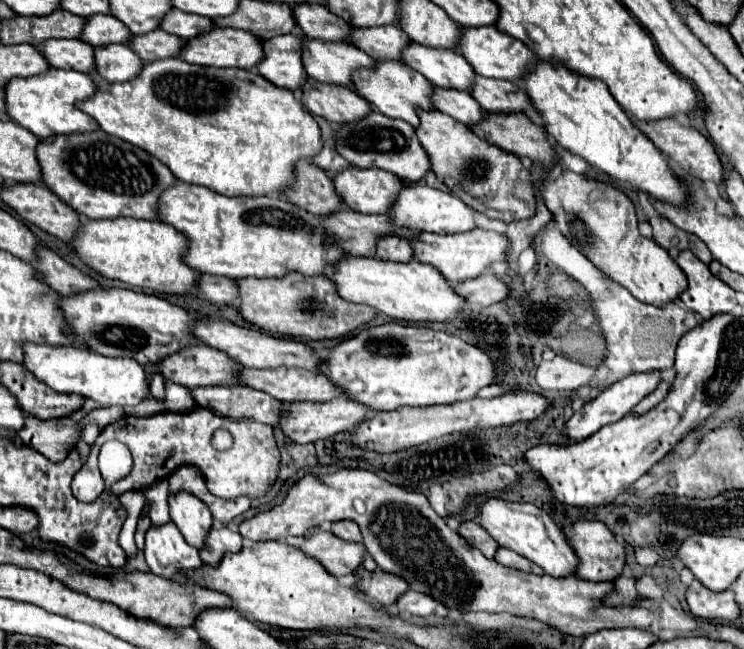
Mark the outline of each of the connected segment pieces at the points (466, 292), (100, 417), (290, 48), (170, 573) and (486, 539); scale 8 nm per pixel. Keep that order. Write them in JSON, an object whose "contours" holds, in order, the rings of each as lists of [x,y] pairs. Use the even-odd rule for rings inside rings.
{"contours":[[[[485,272],[483,276],[477,276],[473,280],[455,284],[455,290],[461,296],[465,296],[469,304],[481,304],[481,306],[491,306],[495,302],[503,302],[511,294],[509,284],[505,284],[491,272]]],[[[119,406],[95,408],[95,410],[91,410],[79,424],[81,424],[81,428],[85,428],[89,422],[95,422],[95,424],[99,426],[99,430],[103,430],[103,428],[107,428],[111,422],[115,422],[115,420],[119,420],[119,418],[123,418],[123,416],[125,416],[125,410],[119,408]]],[[[285,34],[265,40],[265,60],[257,66],[257,72],[275,86],[299,90],[309,80],[301,60],[303,40],[303,34]]],[[[167,522],[163,526],[151,526],[145,534],[145,560],[151,568],[153,574],[157,576],[163,576],[163,578],[175,578],[175,580],[185,580],[185,578],[179,578],[179,572],[181,570],[195,570],[199,566],[203,566],[203,560],[199,558],[199,550],[197,548],[191,548],[179,528],[173,524],[173,522]]],[[[461,522],[459,530],[457,530],[473,548],[481,550],[487,558],[495,556],[495,550],[499,548],[499,544],[475,522]]]]}

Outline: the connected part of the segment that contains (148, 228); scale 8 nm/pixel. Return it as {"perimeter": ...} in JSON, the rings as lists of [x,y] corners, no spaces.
{"perimeter":[[[87,220],[71,244],[87,266],[129,286],[151,288],[165,294],[189,294],[199,290],[195,288],[195,280],[199,280],[201,272],[187,268],[187,264],[179,260],[179,252],[187,248],[187,240],[183,240],[171,224],[149,220]]]}

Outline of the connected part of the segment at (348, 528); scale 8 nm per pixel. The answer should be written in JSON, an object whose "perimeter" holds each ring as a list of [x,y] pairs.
{"perimeter":[[[337,520],[333,526],[331,526],[331,532],[335,536],[339,536],[341,540],[347,540],[347,542],[361,542],[361,532],[359,532],[359,526],[351,520]]]}

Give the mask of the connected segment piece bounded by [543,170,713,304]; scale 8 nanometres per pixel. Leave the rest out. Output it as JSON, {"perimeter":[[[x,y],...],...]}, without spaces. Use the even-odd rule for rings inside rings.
{"perimeter":[[[563,170],[557,180],[545,182],[543,200],[553,212],[561,234],[599,270],[603,270],[611,280],[625,286],[637,300],[643,300],[645,304],[669,304],[677,300],[683,290],[687,290],[687,276],[683,276],[679,264],[675,264],[675,260],[669,256],[669,248],[691,250],[705,264],[713,260],[703,240],[677,228],[665,216],[651,218],[653,238],[663,248],[653,240],[643,238],[637,230],[635,206],[623,192],[603,182],[581,178],[571,170]]]}

